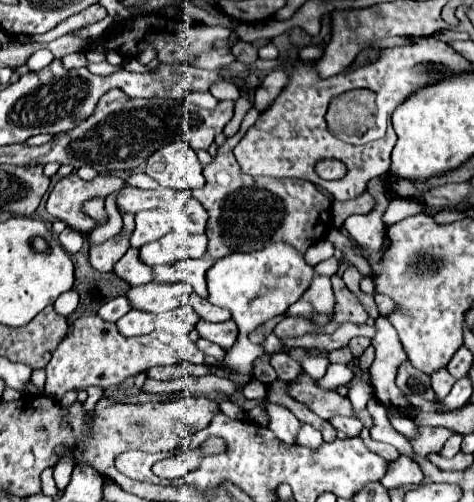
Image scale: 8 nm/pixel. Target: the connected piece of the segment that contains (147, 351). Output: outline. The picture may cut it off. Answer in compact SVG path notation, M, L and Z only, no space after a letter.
M83 315L73 321L69 335L53 351L53 359L47 365L45 395L61 399L71 389L87 389L89 385L109 387L119 385L125 377L133 377L155 365L173 365L181 361L203 363L205 355L197 349L189 335L167 335L153 331L141 337L125 337L119 333L115 323L103 321L99 315Z

